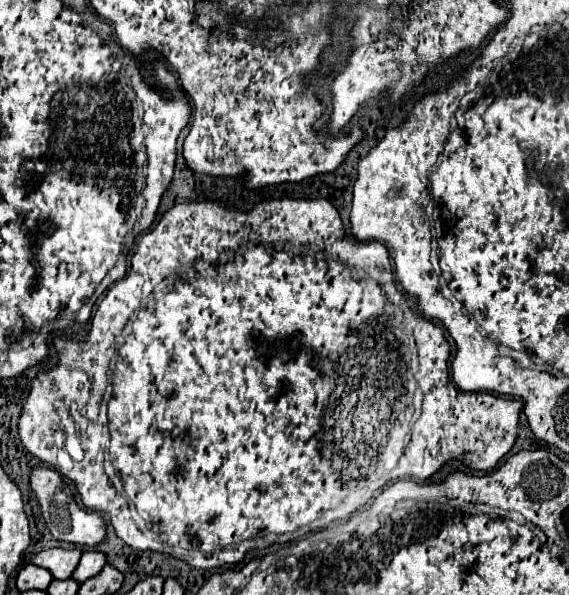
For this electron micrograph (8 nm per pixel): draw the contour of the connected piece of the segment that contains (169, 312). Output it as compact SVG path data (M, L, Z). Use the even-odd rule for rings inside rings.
M272 199L272 201L258 203L252 211L246 211L246 213L220 207L218 203L176 205L162 215L162 219L152 231L140 237L140 245L136 247L132 255L127 275L120 281L116 281L106 291L104 299L100 301L92 317L90 329L82 335L83 337L68 338L60 335L52 337L51 344L57 350L60 363L48 373L40 373L32 381L30 395L24 401L24 409L20 415L20 441L34 457L38 457L46 465L54 467L60 475L70 479L76 485L76 491L80 493L82 503L88 509L108 513L116 535L126 545L138 551L164 551L164 553L170 551L172 555L188 561L196 569L214 569L214 567L238 563L244 557L244 553L252 549L268 547L272 543L270 537L268 539L254 539L254 537L266 537L270 533L276 533L276 535L294 533L294 537L300 537L332 521L344 521L346 517L350 517L352 511L366 505L370 497L378 489L382 489L382 485L386 485L388 481L396 481L404 477L426 481L448 459L460 459L464 465L470 465L474 469L484 469L484 471L494 469L500 463L500 459L508 455L508 451L512 449L516 441L518 415L520 415L522 403L518 399L504 399L500 395L464 393L456 389L456 385L448 377L450 343L444 337L444 331L432 321L416 315L416 311L412 311L408 305L402 311L402 297L404 295L396 289L396 283L394 283L388 249L382 243L360 245L344 237L342 219L336 207L328 203L326 199L316 199L316 201ZM132 313L134 313L132 331L130 335L126 335L120 349L116 349L118 347L116 335L122 333ZM111 361L115 364L114 368L110 368ZM108 383L112 386L112 395L107 402L107 421L100 421L100 403ZM109 460L117 473L120 473L128 501L134 503L134 506L126 501L122 490L114 489L105 469L105 462ZM138 515L147 524L150 523L145 531L142 531L134 521Z

